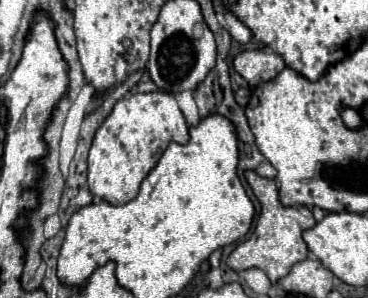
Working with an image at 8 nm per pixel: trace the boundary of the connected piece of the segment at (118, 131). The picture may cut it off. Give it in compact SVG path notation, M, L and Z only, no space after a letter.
M132 93L116 101L112 113L98 127L90 147L88 185L92 195L112 205L132 201L138 195L140 183L156 167L172 139L188 139L186 119L172 93Z

